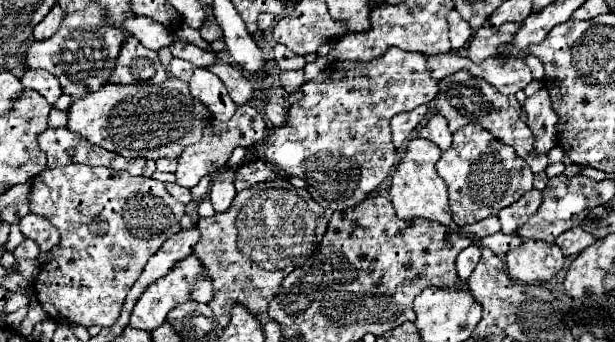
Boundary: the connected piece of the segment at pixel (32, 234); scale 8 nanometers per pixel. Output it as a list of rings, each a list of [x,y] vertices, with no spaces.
[[[27,214],[25,218],[21,218],[19,228],[27,238],[33,238],[39,244],[41,252],[49,252],[59,242],[57,228],[39,214]]]

